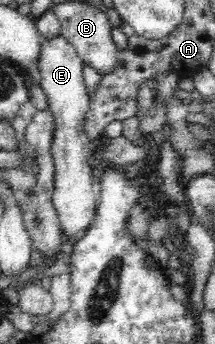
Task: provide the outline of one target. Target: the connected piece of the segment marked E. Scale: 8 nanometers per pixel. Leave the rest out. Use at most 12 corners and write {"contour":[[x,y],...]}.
{"contour":[[43,38],[41,87],[54,114],[54,204],[76,243],[94,221],[85,63]]}

